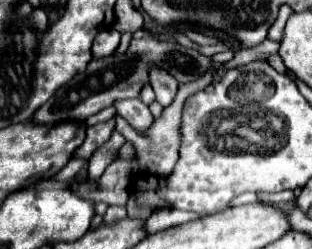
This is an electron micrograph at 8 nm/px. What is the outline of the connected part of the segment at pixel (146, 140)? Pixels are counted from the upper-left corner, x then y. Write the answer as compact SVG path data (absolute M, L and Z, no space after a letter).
M212 64L212 70L208 70L206 76L200 76L200 78L194 80L194 82L182 84L182 86L178 88L178 94L176 94L174 102L172 102L172 106L170 106L170 108L164 108L164 112L154 120L154 124L146 130L146 134L140 134L140 132L136 132L136 130L130 130L128 122L126 122L120 114L114 116L116 128L126 136L126 140L132 140L132 144L136 146L138 164L140 164L142 170L146 170L146 172L150 172L150 174L158 174L158 176L164 176L164 174L170 174L170 172L172 172L172 168L174 168L174 164L176 164L176 160L178 160L178 146L180 146L178 126L180 126L182 106L184 106L184 102L186 102L188 96L192 96L194 92L206 88L206 86L212 82L212 76L218 72L218 68L222 68L222 64Z

